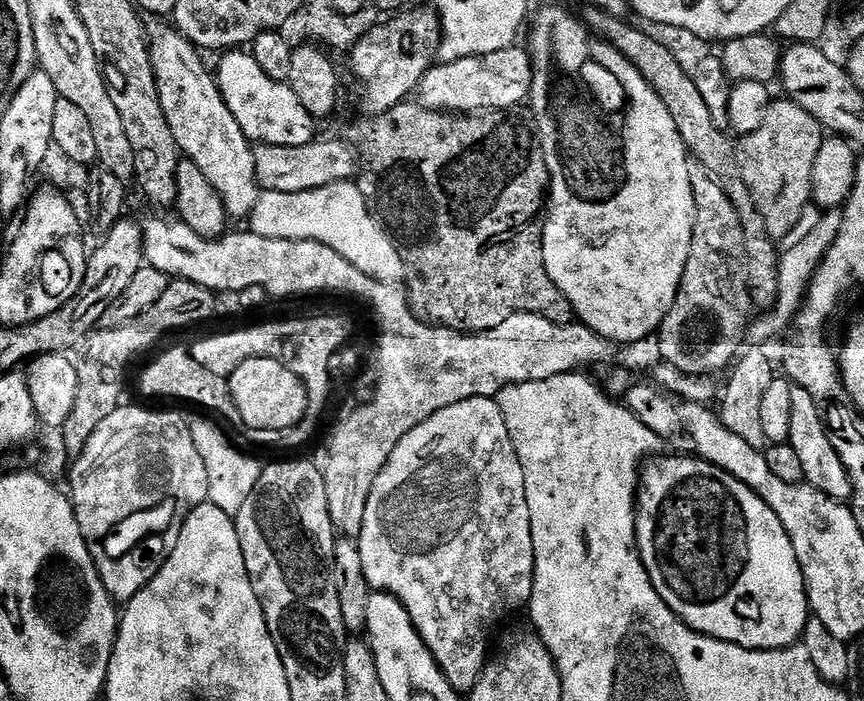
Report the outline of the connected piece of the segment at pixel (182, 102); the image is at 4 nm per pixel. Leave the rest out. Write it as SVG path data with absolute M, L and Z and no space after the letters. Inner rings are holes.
M156 18L149 19L146 36L150 41L148 53L152 59L162 114L174 134L176 147L194 166L198 166L205 185L224 203L229 217L251 217L262 191L256 181L253 145L245 138L234 114L230 114L213 69L204 65L200 57L203 55L196 45L191 44L175 27L168 25L167 28L164 24L167 23Z

